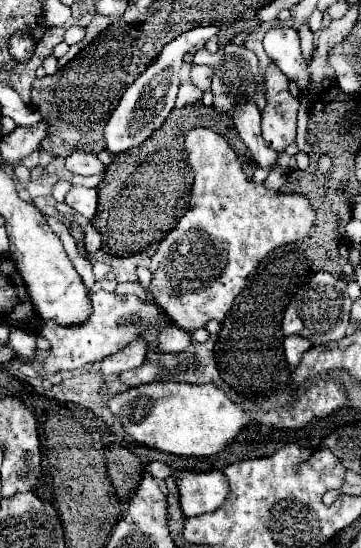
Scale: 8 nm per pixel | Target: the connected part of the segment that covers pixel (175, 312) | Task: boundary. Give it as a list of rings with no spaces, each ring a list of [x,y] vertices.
[[[210,128],[188,130],[188,134],[184,134],[182,138],[182,150],[194,172],[188,212],[184,214],[180,224],[170,232],[170,236],[166,236],[166,244],[158,244],[158,250],[150,260],[150,294],[154,302],[160,304],[162,310],[178,326],[182,326],[184,330],[198,330],[204,328],[210,320],[222,322],[226,312],[232,308],[234,298],[244,288],[246,278],[256,270],[264,256],[282,244],[308,238],[314,230],[318,216],[304,194],[278,194],[266,190],[262,184],[250,182],[244,176],[242,164],[232,146],[226,142],[224,136]]]

